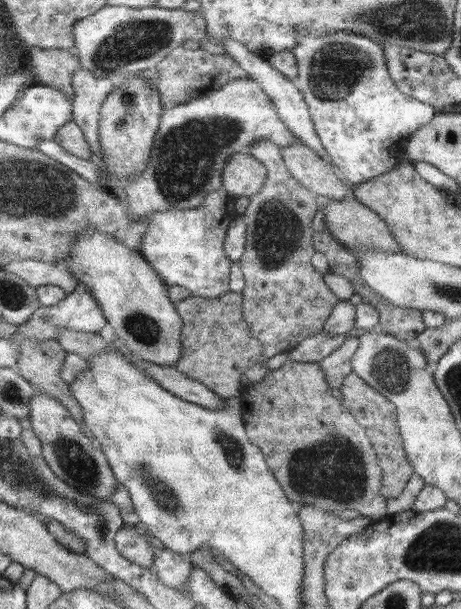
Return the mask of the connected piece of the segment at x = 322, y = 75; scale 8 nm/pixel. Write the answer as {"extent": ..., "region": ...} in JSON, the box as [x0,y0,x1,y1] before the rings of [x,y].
{"extent":[293,31,436,187],"region":[[[348,31],[306,34],[296,39],[293,53],[298,67],[294,83],[308,105],[315,132],[330,161],[353,187],[394,169],[400,162],[404,142],[412,132],[432,120],[436,113],[430,104],[406,96],[396,88],[388,74],[382,46],[366,36]]]}

